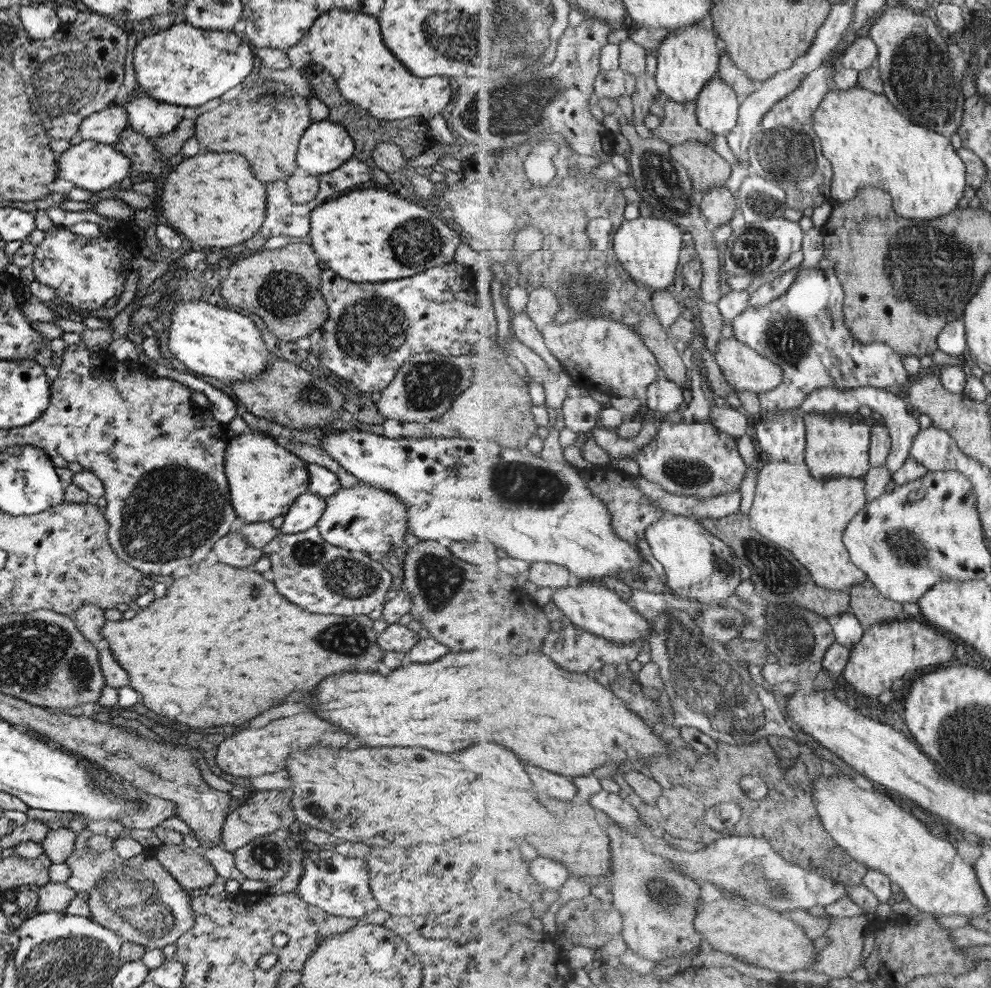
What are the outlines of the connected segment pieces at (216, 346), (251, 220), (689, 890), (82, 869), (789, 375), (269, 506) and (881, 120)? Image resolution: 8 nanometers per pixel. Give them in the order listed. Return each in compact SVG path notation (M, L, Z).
M199 298L193 302L171 302L166 310L169 315L167 348L193 373L221 380L229 386L236 380L257 377L269 365L272 355L261 339L261 332L247 316L205 304Z
M207 152L181 160L177 168L167 174L161 186L161 196L157 195L157 200L161 200L161 214L167 222L171 222L175 230L179 230L187 240L199 246L217 246L211 248L211 251L217 254L227 246L235 246L251 238L259 230L265 216L265 188L259 180L253 178L247 160L241 154Z
M608 823L611 838L613 906L623 919L621 931L627 947L640 959L659 962L680 956L701 944L702 935L695 926L701 902L697 879L691 878L672 858L649 852L645 843L623 825Z
M87 828L77 833L73 849L65 858L64 863L69 869L69 878L65 883L76 893L84 892L88 896L86 905L94 923L110 930L123 940L138 942L142 947L151 950L161 949L165 944L174 943L193 926L194 916L190 903L192 897L168 876L167 870L157 860L145 856L145 852L128 859L119 857L113 849L95 854L90 853L85 845L91 834Z
M819 267L799 270L797 278L789 287L787 294L757 308L747 308L743 314L733 321L733 330L737 340L746 343L759 354L767 356L773 363L779 364L783 369L783 382L773 390L758 393L763 413L785 412L801 406L809 394L818 388L836 387L849 389L862 386L874 386L886 389L889 386L904 388L913 379L905 366L903 355L891 345L881 342L866 343L854 338L854 332L846 324L846 291L836 268L824 270Z
M246 430L238 436L229 437L224 452L222 463L228 484L228 497L234 513L244 523L269 522L275 516L283 516L295 498L306 491L308 484L306 463L270 436Z
M859 84L855 88L849 90L833 89L829 91L825 96L825 99L821 102L821 105L817 110L814 110L812 116L813 130L817 133L821 141L821 148L824 155L832 162L834 168L834 177L832 180L832 199L836 199L840 202L851 202L858 194L860 190L863 190L865 186L873 186L875 188L886 190L893 198L895 203L895 210L905 218L939 218L948 215L953 212L959 206L959 200L963 198L965 194L965 186L967 186L967 167L958 150L953 148L953 144L949 143L949 137L941 134L939 130L929 130L929 128L923 125L917 125L911 119L908 119L906 115L899 112L899 109L894 106L894 103L886 96L886 94L876 93L875 91L866 89L863 85Z

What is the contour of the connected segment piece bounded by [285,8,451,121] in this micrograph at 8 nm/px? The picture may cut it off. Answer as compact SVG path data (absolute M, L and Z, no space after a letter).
M334 8L319 14L311 23L309 30L293 45L285 50L290 66L304 70L307 66L316 66L331 74L339 86L343 98L355 102L357 106L369 110L381 120L399 120L399 118L422 117L428 121L434 114L443 113L451 97L447 77L415 78L411 76L394 54L391 54L380 35L377 16L351 12Z

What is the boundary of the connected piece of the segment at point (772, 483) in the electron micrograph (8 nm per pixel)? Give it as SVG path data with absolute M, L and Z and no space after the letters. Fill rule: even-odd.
M764 460L762 469L757 474L755 495L750 509L753 526L775 544L790 550L809 570L814 581L827 590L841 590L861 584L868 578L866 571L861 570L853 561L850 551L844 542L844 534L850 522L860 510L866 508L866 482L863 478L839 477L834 479L815 478L805 462Z

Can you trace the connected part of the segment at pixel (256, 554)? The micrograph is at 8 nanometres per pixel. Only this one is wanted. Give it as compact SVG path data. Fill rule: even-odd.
M229 531L222 536L213 546L212 551L217 556L219 563L235 568L251 568L262 555L261 549L256 549L247 544L247 541L237 531Z

